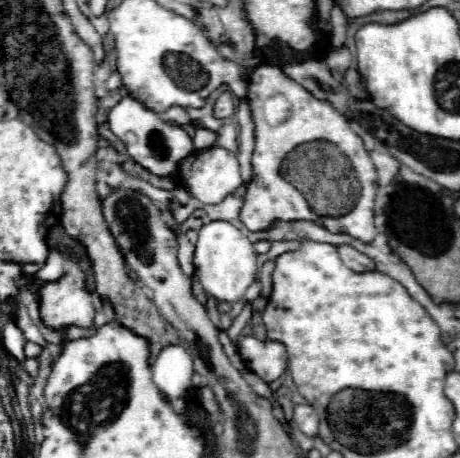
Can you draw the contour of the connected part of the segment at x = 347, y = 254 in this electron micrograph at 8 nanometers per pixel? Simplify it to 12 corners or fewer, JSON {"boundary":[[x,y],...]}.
{"boundary":[[347,244],[337,246],[343,264],[355,272],[375,270],[375,262]]}

